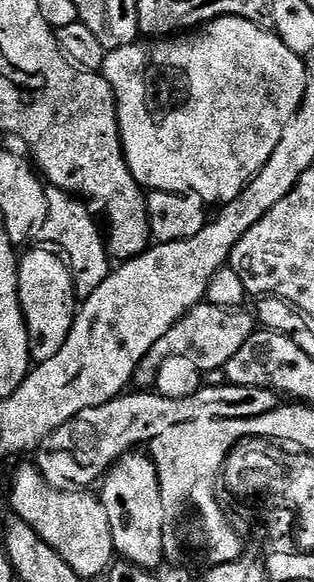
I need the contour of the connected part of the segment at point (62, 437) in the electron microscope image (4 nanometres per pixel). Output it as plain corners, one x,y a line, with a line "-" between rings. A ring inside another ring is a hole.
227,383
220,386
201,384
197,393
186,395
182,399
166,399
155,391
132,392
125,392
110,403
102,403
102,407
78,411
78,415
74,415
70,423
62,423
58,431
51,433
40,444
40,448
34,453
34,464
49,485
66,490
92,487
92,484
95,486
118,458
133,452
137,447
151,446
158,435
163,435
169,427
178,427
178,423
258,419
262,415
273,413
282,404
281,394
272,389

